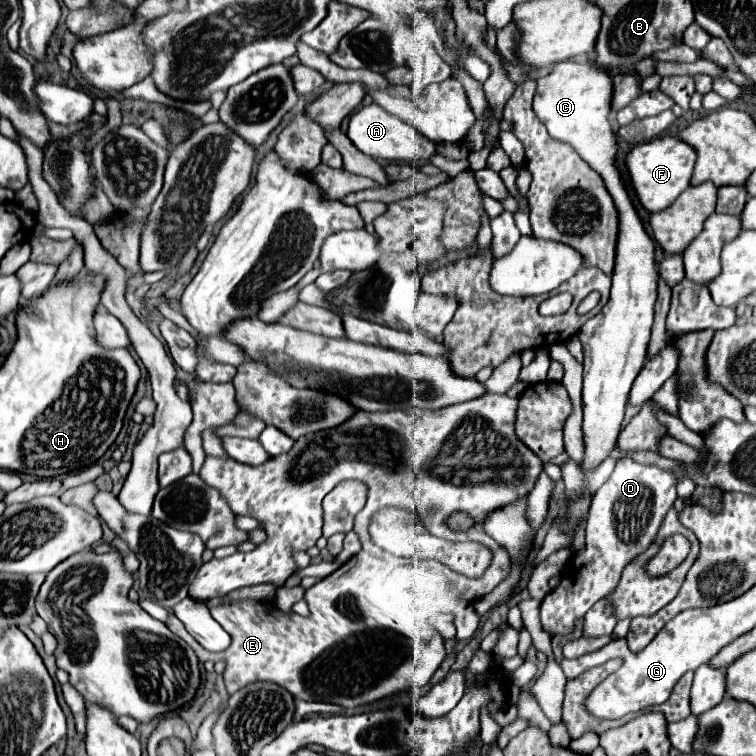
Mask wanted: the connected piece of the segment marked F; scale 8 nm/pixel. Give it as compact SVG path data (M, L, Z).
M666 135L666 137L652 139L648 143L636 145L628 153L626 163L628 163L630 177L632 177L632 185L640 197L640 203L650 213L658 213L670 207L676 201L676 197L690 187L690 179L692 179L694 165L696 165L696 151L694 147L684 143L680 137Z

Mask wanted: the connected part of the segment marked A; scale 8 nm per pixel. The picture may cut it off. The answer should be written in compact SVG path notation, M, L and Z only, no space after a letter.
M372 103L368 107L362 107L350 117L348 125L348 137L360 149L362 153L374 157L374 159L386 159L386 161L420 161L420 159L430 159L432 165L440 167L446 171L450 177L456 177L460 171L464 171L466 161L448 161L444 157L438 157L434 151L434 143L424 139L412 125L400 121L380 105Z

